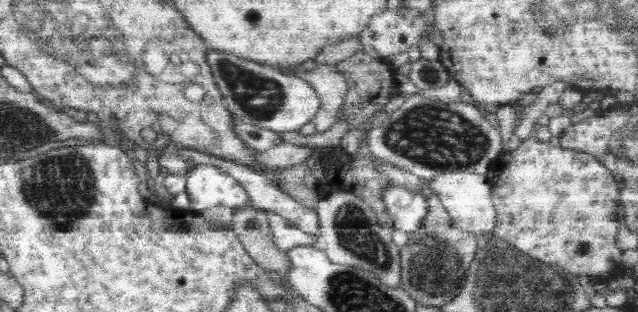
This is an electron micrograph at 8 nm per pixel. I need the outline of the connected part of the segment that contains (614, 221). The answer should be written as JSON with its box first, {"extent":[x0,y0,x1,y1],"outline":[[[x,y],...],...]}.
{"extent":[488,136,622,279],"outline":[[[532,136],[522,141],[516,150],[502,152],[496,161],[496,166],[488,173],[492,202],[498,215],[493,236],[503,238],[532,259],[541,260],[546,265],[558,264],[577,277],[584,274],[596,279],[606,278],[608,272],[622,265],[622,251],[616,246],[621,217],[620,189],[612,179],[611,172],[601,166],[594,156],[561,146],[555,147]]]}

